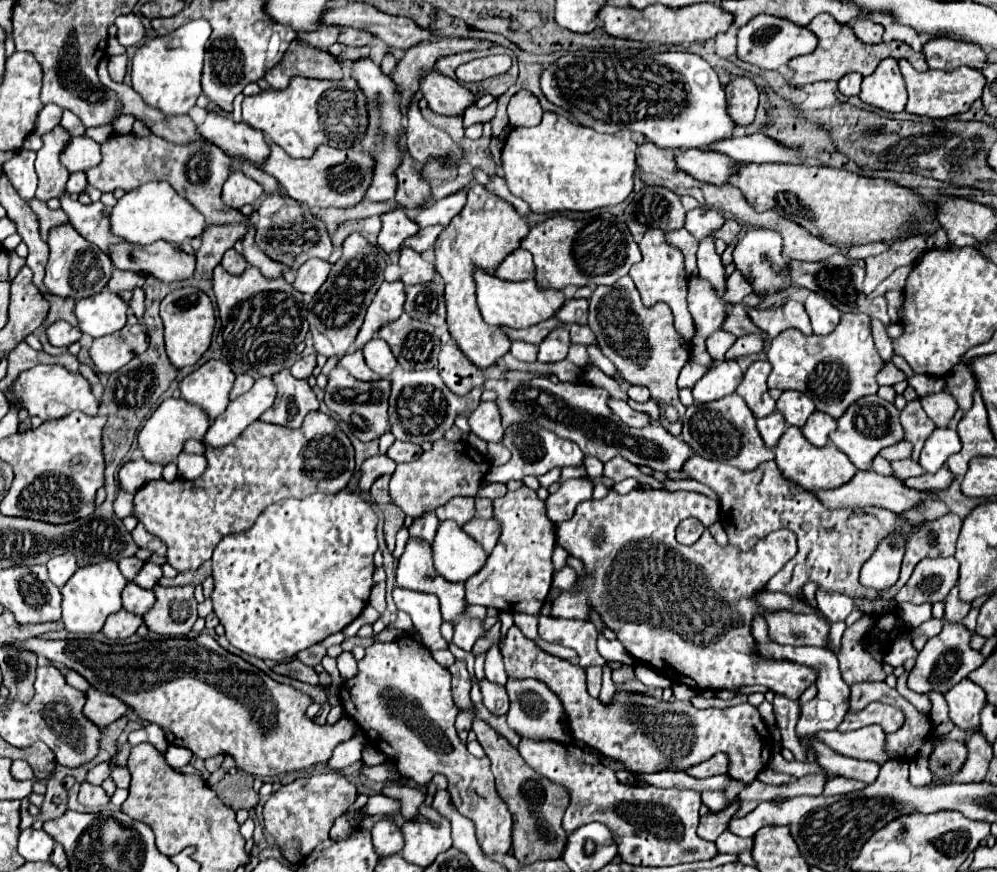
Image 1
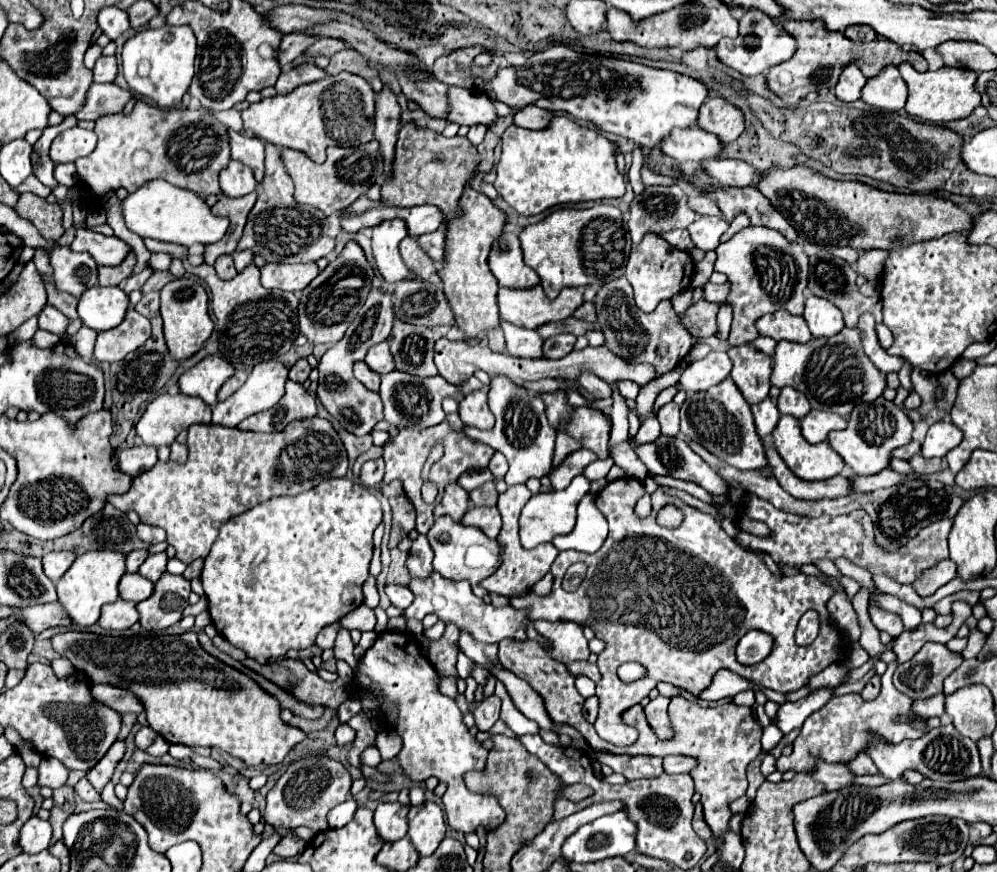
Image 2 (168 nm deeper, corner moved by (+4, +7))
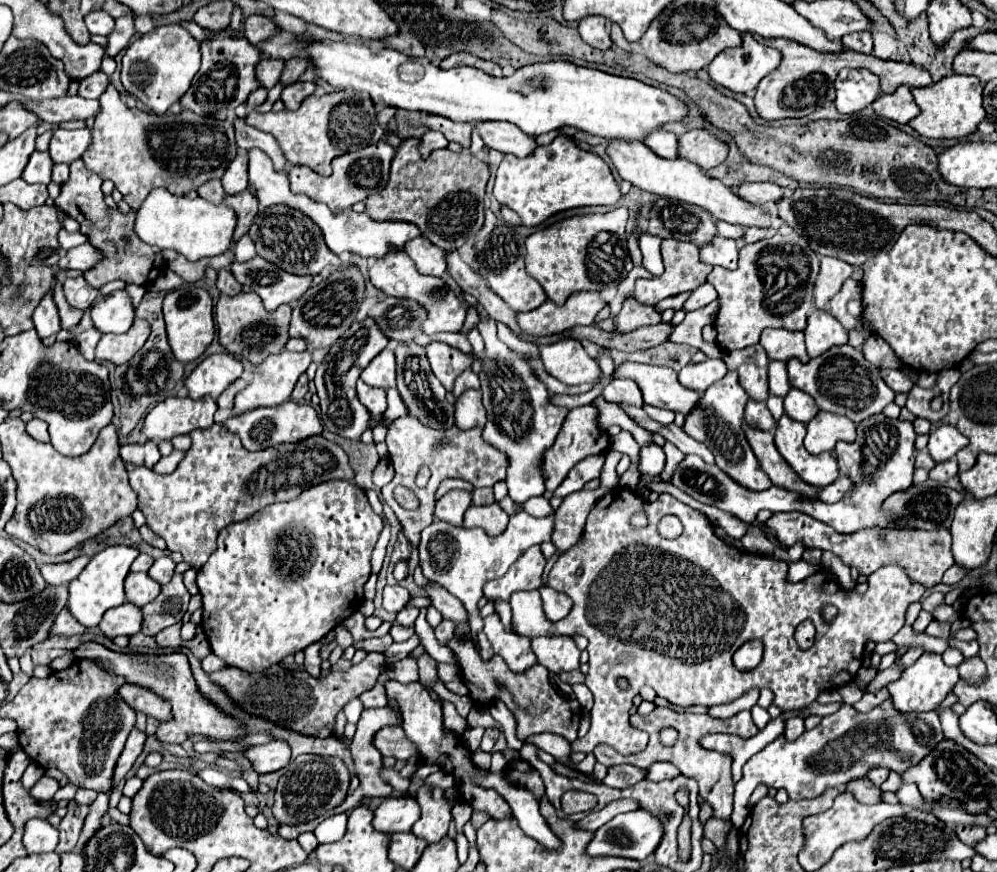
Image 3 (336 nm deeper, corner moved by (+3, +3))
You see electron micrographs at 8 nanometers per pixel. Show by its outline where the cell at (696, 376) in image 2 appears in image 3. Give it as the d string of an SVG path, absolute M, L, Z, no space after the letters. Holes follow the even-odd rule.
M707 359L697 365L685 365L679 371L679 383L697 393L705 393L705 389L723 379L725 373L727 365L721 359Z

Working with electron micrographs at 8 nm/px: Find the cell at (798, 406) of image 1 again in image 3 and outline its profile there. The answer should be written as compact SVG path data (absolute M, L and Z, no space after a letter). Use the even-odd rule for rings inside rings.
M789 389L789 393L785 395L785 415L789 415L791 419L809 423L817 415L817 411L819 407L815 405L813 397L809 397L805 391Z

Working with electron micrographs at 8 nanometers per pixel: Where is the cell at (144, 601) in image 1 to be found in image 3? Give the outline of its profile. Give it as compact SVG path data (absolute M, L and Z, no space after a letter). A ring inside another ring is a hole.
M129 573L125 579L125 597L129 603L143 607L159 595L161 585L153 581L147 573Z

